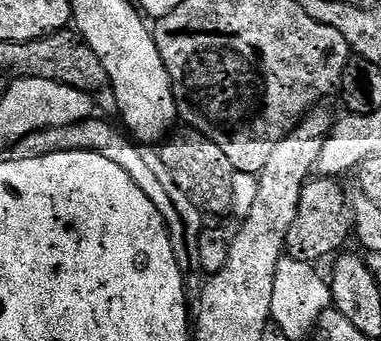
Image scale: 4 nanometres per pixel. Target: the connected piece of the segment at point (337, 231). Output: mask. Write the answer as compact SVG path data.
M317 177L306 183L301 190L295 221L291 221L291 229L287 233L285 242L285 255L288 258L317 265L320 264L320 259L328 260L334 253L340 252L344 248L341 246L351 239L347 191L337 183L340 182L333 177Z

